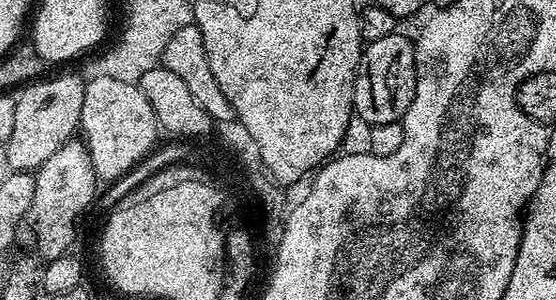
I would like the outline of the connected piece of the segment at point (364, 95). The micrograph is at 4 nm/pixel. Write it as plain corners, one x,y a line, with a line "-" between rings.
403,33
390,37
381,37
378,41
367,44
361,50
360,64
356,66
356,80
352,94
352,106
357,120
361,119
364,125
386,125
399,123
410,109
410,101
414,101
416,88
416,48
411,38
407,39

